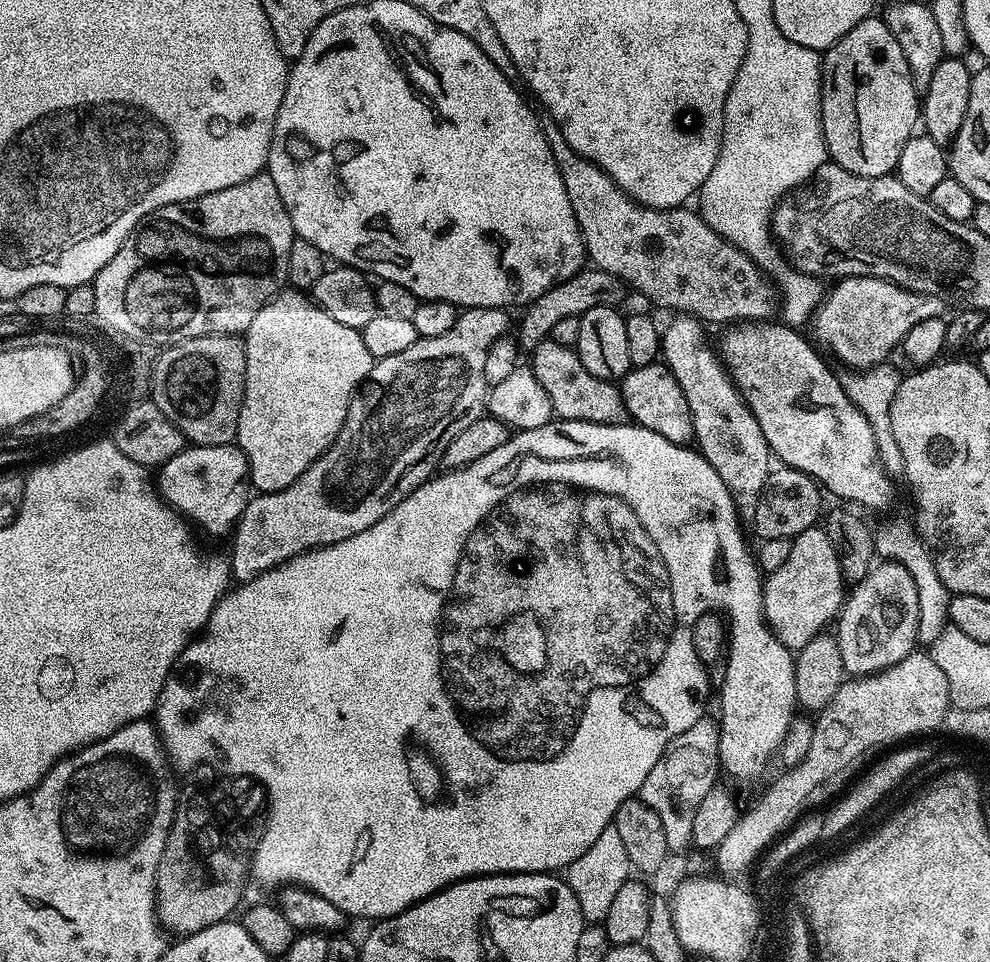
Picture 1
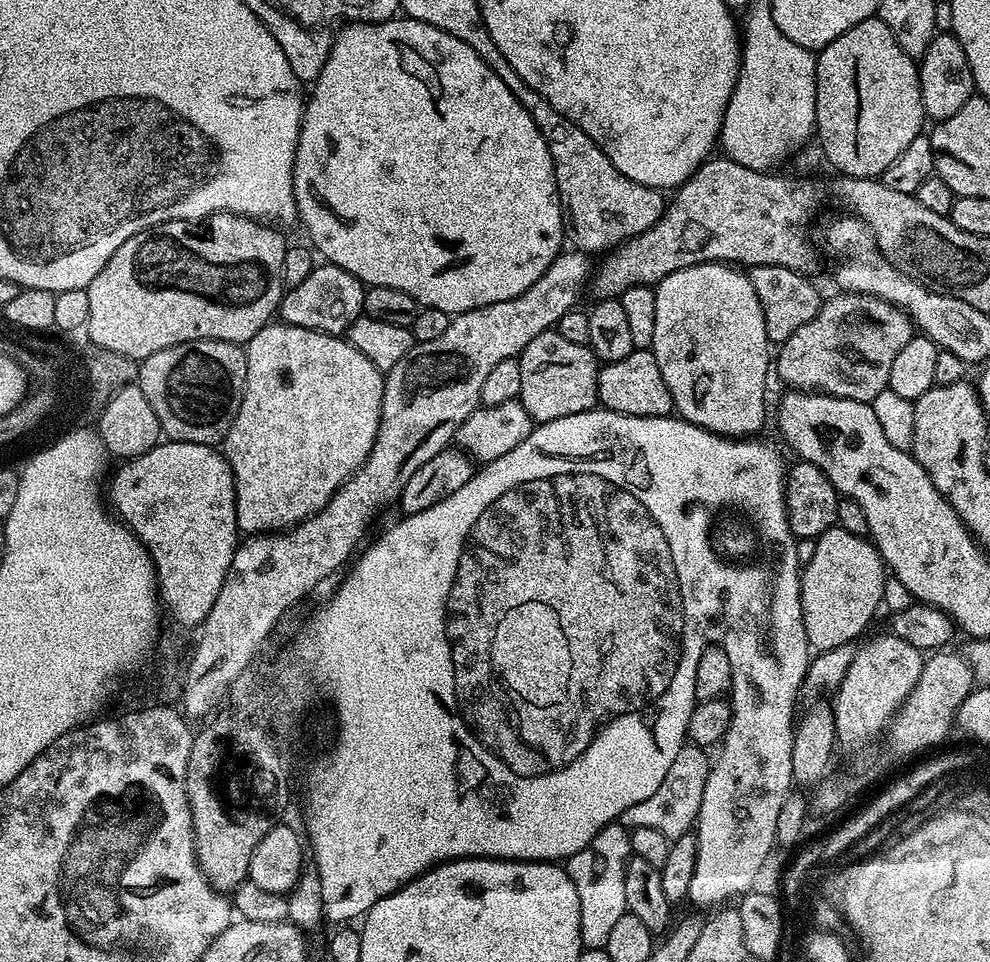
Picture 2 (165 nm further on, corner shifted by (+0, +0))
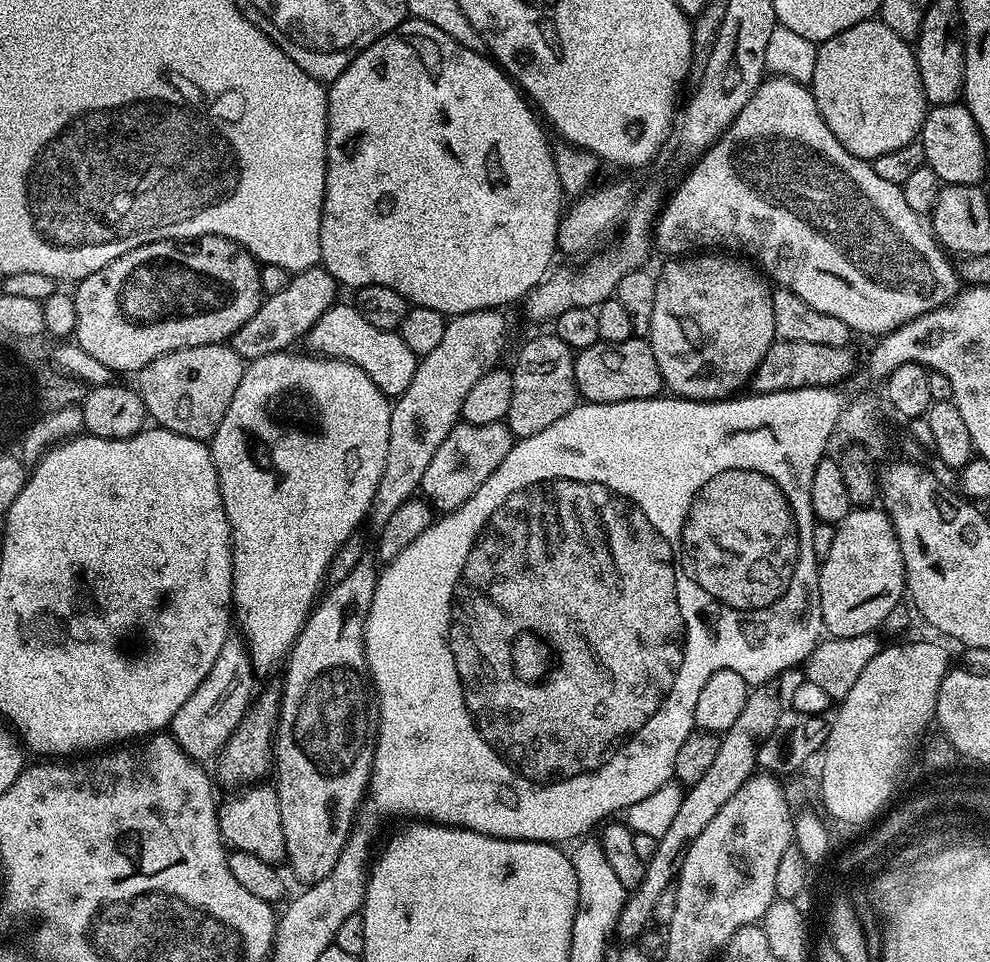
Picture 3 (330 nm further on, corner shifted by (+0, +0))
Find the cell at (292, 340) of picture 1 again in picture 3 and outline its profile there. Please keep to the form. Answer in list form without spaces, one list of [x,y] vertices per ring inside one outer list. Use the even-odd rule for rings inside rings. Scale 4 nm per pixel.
[[[296,350],[266,354],[266,358],[247,361],[242,382],[238,382],[238,390],[234,390],[234,398],[212,436],[210,447],[212,461],[218,474],[222,506],[226,510],[226,518],[230,522],[232,531],[232,602],[238,622],[242,624],[249,655],[252,657],[253,669],[264,672],[271,670],[280,659],[287,657],[292,650],[292,643],[304,628],[308,614],[314,607],[314,601],[321,591],[320,580],[325,579],[330,558],[357,531],[361,523],[365,523],[369,510],[372,508],[372,499],[378,490],[378,482],[382,478],[382,470],[386,470],[386,454],[388,453],[388,439],[390,438],[390,414],[392,404],[389,397],[384,395],[374,382],[358,366],[349,360],[334,360],[327,356],[311,354],[299,356]]]

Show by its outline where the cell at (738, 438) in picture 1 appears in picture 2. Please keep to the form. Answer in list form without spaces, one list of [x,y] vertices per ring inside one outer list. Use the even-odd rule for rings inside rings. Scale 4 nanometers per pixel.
[[[709,262],[706,264],[692,264],[688,268],[678,270],[670,274],[665,280],[655,285],[656,289],[656,309],[654,310],[654,342],[651,352],[658,362],[658,370],[662,370],[662,378],[666,382],[666,390],[670,390],[672,407],[689,424],[696,424],[699,428],[705,428],[707,432],[712,432],[715,436],[726,436],[729,438],[752,438],[764,424],[764,391],[768,388],[768,372],[770,376],[770,341],[766,322],[764,321],[764,311],[758,302],[758,294],[752,285],[751,275],[744,276],[739,267],[729,266],[724,262]]]

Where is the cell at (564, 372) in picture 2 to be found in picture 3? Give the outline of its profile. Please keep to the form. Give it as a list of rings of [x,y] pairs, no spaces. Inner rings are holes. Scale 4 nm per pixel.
[[[554,334],[536,336],[521,346],[520,353],[516,356],[516,365],[511,365],[510,368],[514,378],[514,398],[510,398],[510,410],[506,423],[509,430],[512,431],[513,437],[523,438],[538,434],[542,430],[546,430],[546,426],[554,426],[554,422],[558,422],[558,418],[570,414],[570,410],[578,403],[575,366],[576,358],[573,348],[566,346],[566,342],[562,342],[562,338],[558,338]]]

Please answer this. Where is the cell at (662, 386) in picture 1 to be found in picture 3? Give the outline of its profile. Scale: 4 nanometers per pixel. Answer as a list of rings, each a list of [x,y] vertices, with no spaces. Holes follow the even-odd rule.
[[[633,338],[617,344],[601,342],[579,349],[575,358],[576,390],[587,403],[613,404],[631,400],[654,400],[665,391],[662,370],[658,370],[658,358],[654,358],[654,350],[647,339]]]

